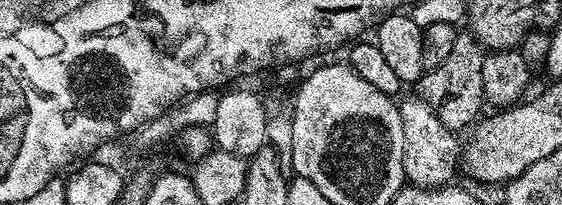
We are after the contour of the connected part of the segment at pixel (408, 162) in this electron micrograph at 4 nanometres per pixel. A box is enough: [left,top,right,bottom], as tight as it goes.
[399,95,459,189]

